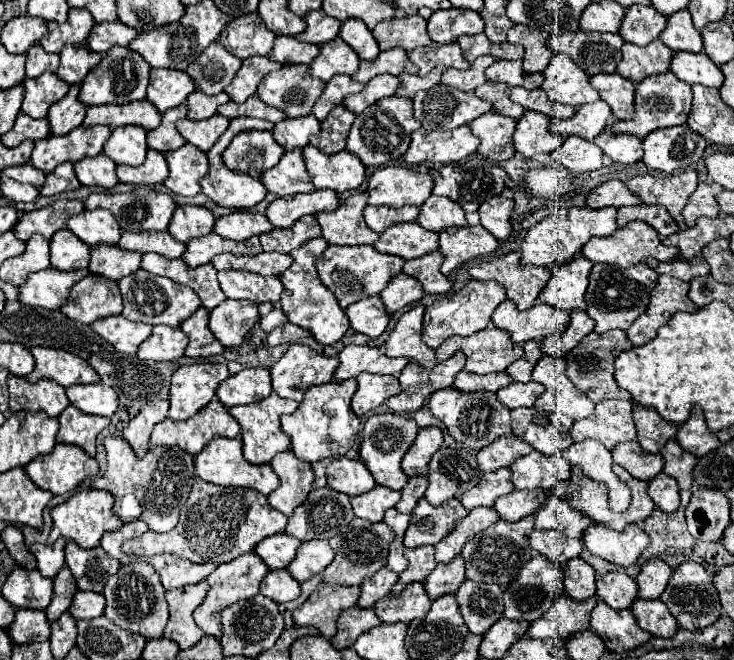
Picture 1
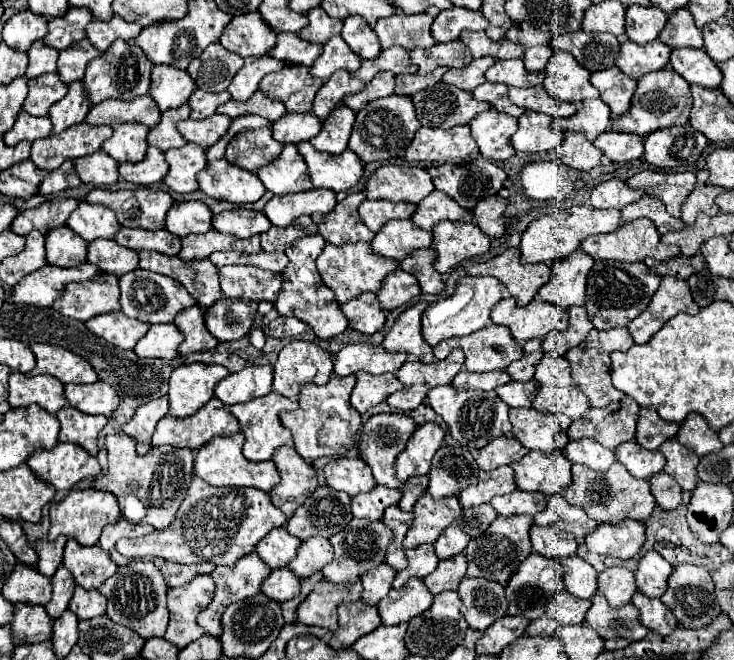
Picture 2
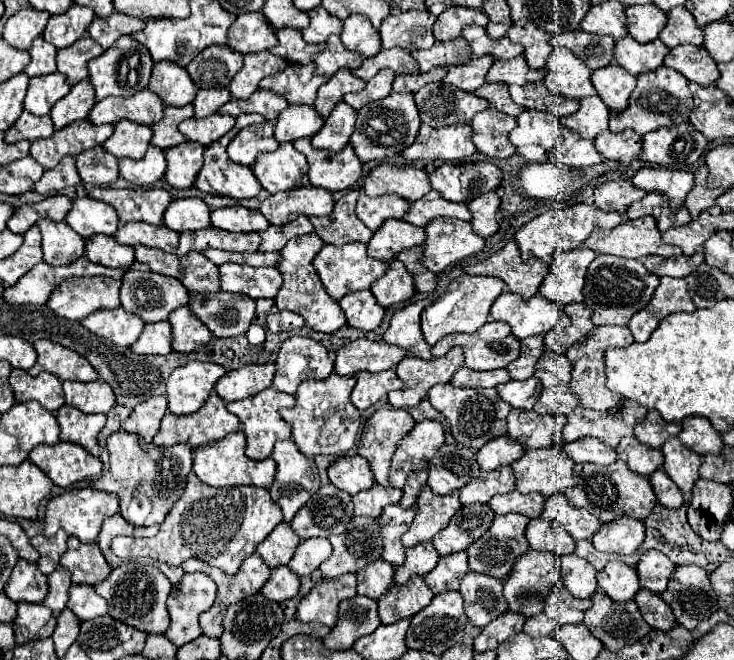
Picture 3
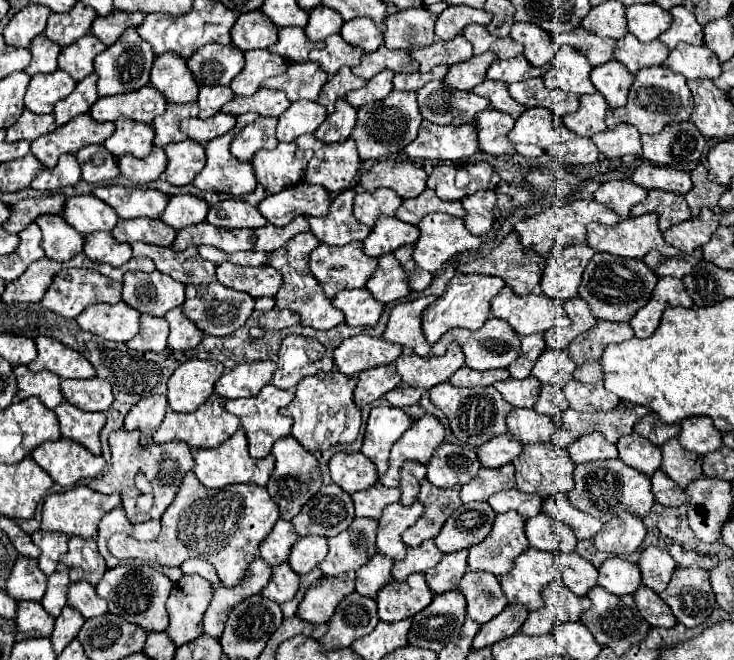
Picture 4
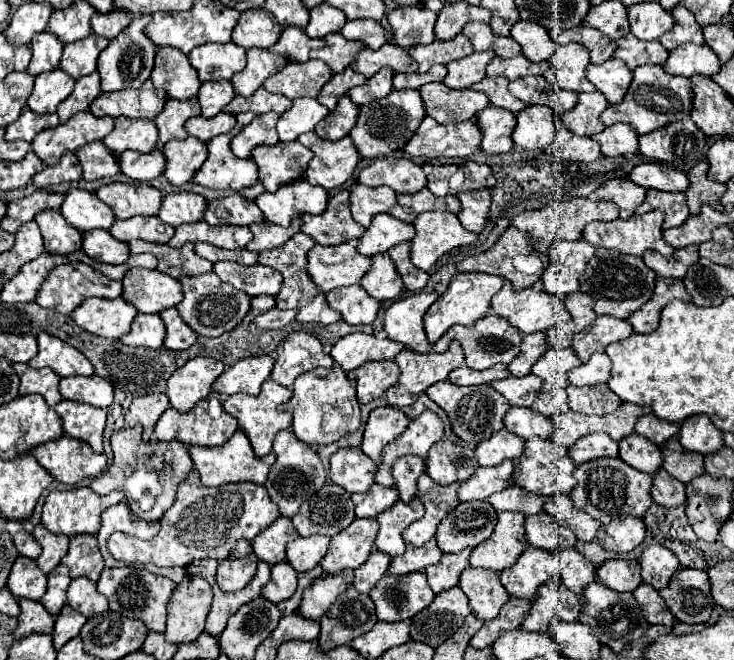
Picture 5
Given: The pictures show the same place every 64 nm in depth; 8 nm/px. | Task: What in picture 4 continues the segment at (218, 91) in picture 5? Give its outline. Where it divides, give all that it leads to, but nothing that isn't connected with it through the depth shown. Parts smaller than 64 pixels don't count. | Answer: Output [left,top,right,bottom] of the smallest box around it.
[198,86,234,118]

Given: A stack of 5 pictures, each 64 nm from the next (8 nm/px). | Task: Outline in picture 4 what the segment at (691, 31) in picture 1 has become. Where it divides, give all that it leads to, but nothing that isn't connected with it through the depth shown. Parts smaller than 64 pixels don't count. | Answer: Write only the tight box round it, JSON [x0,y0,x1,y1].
[658,6,702,50]

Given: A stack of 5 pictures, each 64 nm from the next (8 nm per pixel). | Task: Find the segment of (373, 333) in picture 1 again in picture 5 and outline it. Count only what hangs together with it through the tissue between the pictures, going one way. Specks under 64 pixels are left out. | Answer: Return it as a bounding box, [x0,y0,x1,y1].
[326,286,380,324]

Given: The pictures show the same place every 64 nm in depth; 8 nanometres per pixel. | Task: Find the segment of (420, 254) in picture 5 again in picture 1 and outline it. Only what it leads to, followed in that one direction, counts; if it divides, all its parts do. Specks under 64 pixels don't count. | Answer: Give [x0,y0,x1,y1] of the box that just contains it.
[438,224,498,274]

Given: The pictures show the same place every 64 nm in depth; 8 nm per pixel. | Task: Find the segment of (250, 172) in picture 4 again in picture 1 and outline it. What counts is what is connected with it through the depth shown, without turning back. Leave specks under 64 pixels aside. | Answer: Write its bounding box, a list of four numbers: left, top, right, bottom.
[200,118,274,208]

